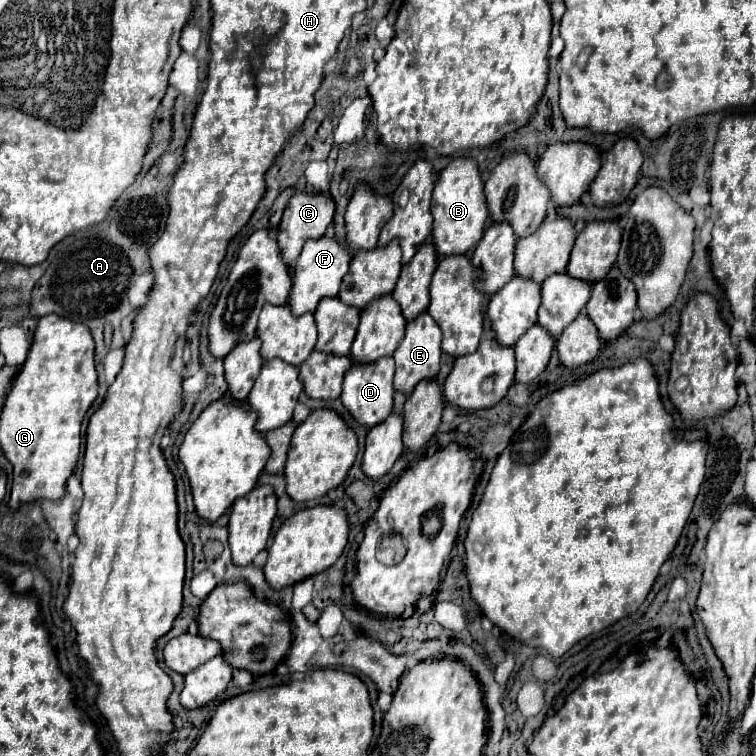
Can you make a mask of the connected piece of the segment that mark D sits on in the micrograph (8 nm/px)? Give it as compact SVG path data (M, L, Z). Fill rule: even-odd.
M380 357L374 363L356 363L352 361L352 367L344 375L344 389L342 389L342 403L344 407L356 417L362 425L378 425L392 413L392 397L394 397L394 359L392 357Z

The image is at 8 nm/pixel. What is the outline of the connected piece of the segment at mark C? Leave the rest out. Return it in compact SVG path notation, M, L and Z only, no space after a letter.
M298 191L298 193L292 195L292 199L288 201L288 207L282 215L280 233L278 233L280 251L282 251L282 259L284 259L286 265L292 267L296 263L296 257L300 255L302 245L308 239L316 239L316 237L322 237L326 233L328 225L332 223L334 209L336 209L336 205L334 205L330 193L304 193L304 191Z

